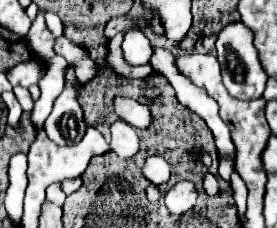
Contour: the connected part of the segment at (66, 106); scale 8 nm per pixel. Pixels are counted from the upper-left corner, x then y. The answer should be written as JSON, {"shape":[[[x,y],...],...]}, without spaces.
{"shape":[[[71,66],[65,72],[65,90],[55,100],[53,112],[47,118],[43,130],[57,146],[79,142],[85,134],[83,110],[75,98],[75,72]]]}

